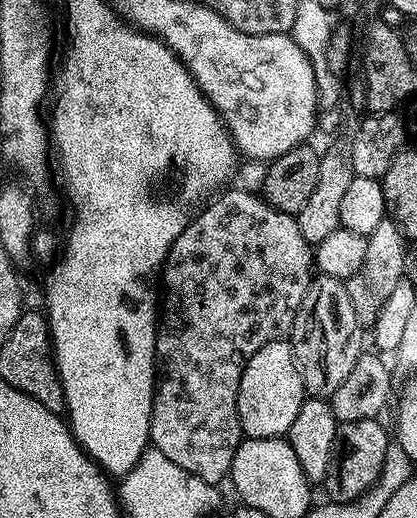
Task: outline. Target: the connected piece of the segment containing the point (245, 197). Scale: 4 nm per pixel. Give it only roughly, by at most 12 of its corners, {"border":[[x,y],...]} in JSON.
{"border":[[231,189],[160,272],[150,443],[221,484],[312,244]]}

